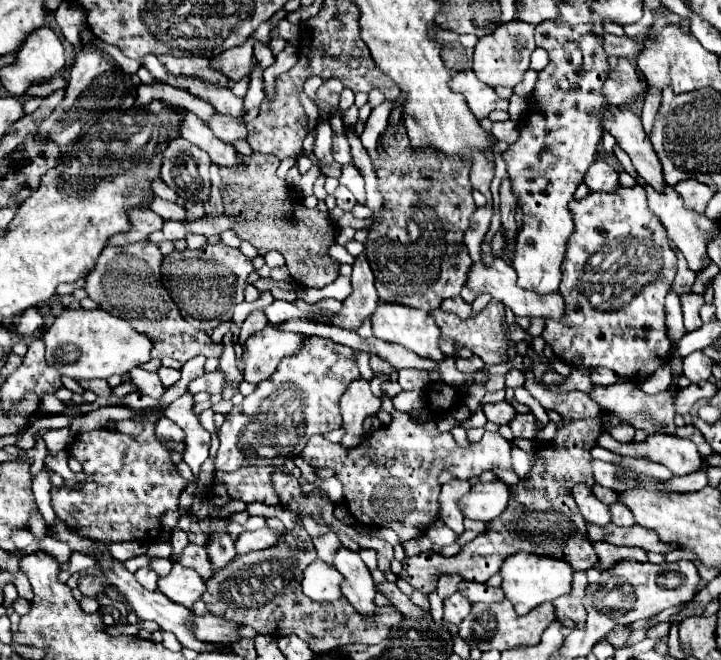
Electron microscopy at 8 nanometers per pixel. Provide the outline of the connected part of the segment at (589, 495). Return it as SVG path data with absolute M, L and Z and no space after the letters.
M577 484L577 486L573 486L571 494L573 494L573 498L575 498L579 510L583 512L583 516L585 516L585 520L587 520L589 524L605 526L605 524L611 522L609 506L603 504L601 500L597 500L589 486L585 486L585 484Z

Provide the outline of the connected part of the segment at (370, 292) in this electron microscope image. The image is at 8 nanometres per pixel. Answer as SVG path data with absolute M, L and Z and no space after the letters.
M359 254L355 258L351 282L353 294L347 300L343 300L343 308L331 318L331 324L347 330L357 330L361 322L369 318L373 314L373 308L377 308L379 304L379 296L373 286L373 272L365 254Z

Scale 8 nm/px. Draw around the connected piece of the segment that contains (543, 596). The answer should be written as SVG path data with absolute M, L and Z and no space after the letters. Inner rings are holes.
M517 552L505 558L499 574L501 574L501 590L505 592L505 598L515 606L517 614L525 614L541 602L553 602L555 598L569 594L573 568L569 568L565 560L553 560L547 556Z

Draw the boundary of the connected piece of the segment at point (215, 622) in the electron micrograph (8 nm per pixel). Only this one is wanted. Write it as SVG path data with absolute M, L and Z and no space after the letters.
M193 614L193 632L199 640L207 640L207 642L237 642L237 632L239 626L227 622L225 618L213 616L213 614L205 614L205 616L197 616Z

